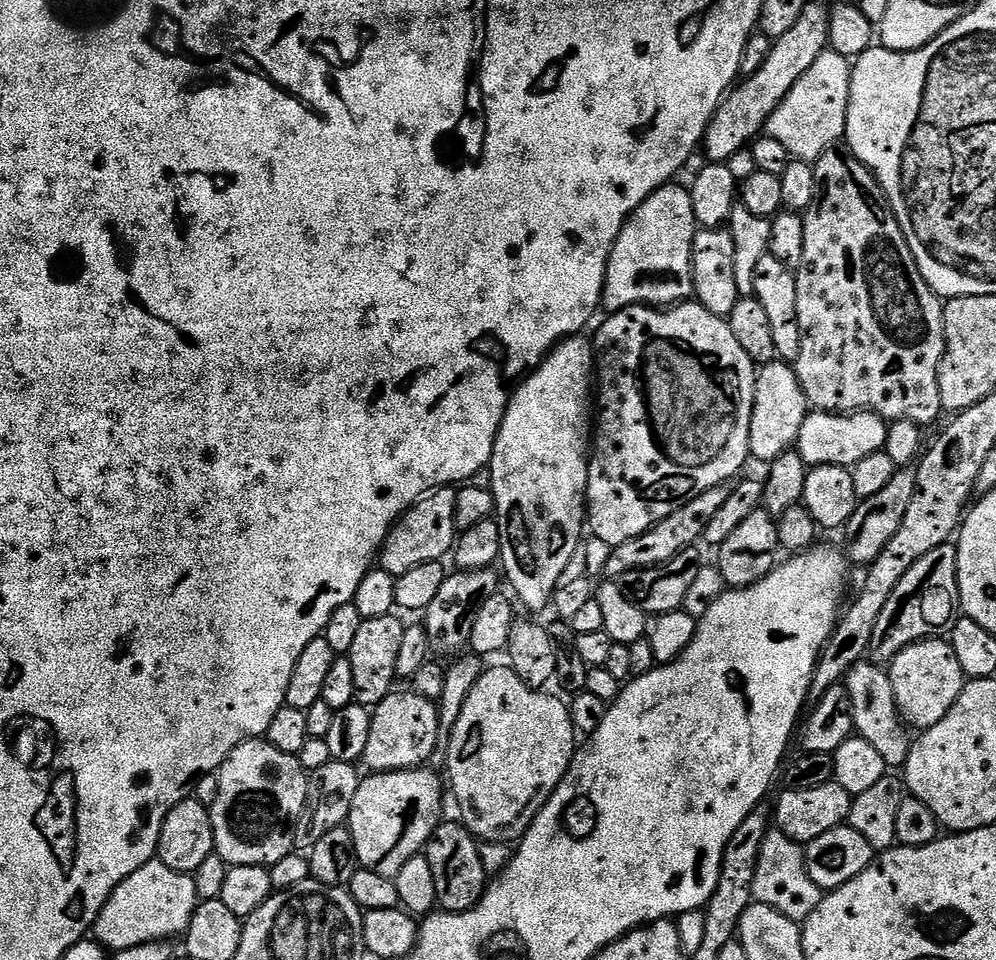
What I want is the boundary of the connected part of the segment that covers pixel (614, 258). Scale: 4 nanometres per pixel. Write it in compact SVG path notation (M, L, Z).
M669 182L650 194L642 206L638 206L628 215L628 221L622 226L614 246L610 250L610 258L606 266L604 279L604 298L602 308L611 314L629 308L635 304L649 306L671 306L687 301L693 295L692 286L692 251L698 225L694 218L694 202L692 193L677 182Z

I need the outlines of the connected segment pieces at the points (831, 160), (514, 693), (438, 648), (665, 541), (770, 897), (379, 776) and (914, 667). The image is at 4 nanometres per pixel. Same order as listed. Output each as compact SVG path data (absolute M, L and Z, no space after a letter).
M833 146L814 161L816 185L814 186L814 202L803 213L806 226L806 247L802 249L802 262L795 269L798 286L798 330L802 330L802 350L794 365L798 374L798 382L806 394L809 405L822 412L851 414L854 412L874 412L885 422L909 420L921 426L927 426L942 416L940 395L938 394L938 370L944 357L944 304L928 283L922 278L920 267L916 265L914 254L906 242L892 213L884 192L875 174L854 155L840 146Z
M503 666L504 668L492 668L481 671L478 682L474 682L474 690L470 690L470 694L466 698L466 702L462 706L462 714L458 714L458 722L452 731L452 737L448 743L448 762L446 771L448 771L448 780L452 783L452 792L456 795L456 804L460 807L459 819L465 828L476 837L480 842L516 842L521 836L526 834L526 830L534 822L534 818L542 810L542 806L554 794L554 790L562 782L562 778L567 774L568 767L572 765L572 760L576 757L578 751L578 733L574 725L572 725L572 713L569 705L564 704L556 696L551 696L548 690L537 690L532 688L526 682L522 682L522 678L518 678L518 674L511 666Z
M480 568L477 572L465 572L456 570L445 575L442 587L438 589L438 594L434 598L434 602L430 602L430 606L425 608L422 613L422 623L426 634L428 635L428 647L433 653L436 652L456 652L452 654L460 654L468 648L470 642L470 630L474 630L474 618L478 614L478 610L482 606L482 602L486 602L486 598L497 595L495 571L492 568Z
M721 486L711 488L702 494L698 494L690 502L678 506L674 514L658 521L650 530L646 530L638 538L630 538L626 542L615 545L610 554L610 562L606 562L604 576L608 578L619 578L627 572L637 572L639 568L658 566L670 558L674 558L682 550L699 545L704 538L706 526L710 524L710 518L718 514L718 510L728 497L729 489Z
M777 828L769 829L763 840L758 868L755 870L752 897L759 905L781 913L799 924L808 920L823 900L823 889L817 886L806 870L803 847L786 838Z
M421 766L397 772L373 772L361 779L346 825L354 838L359 867L394 878L410 858L427 849L428 839L442 820L440 780L428 770Z
M944 638L919 640L902 649L893 658L887 669L890 682L894 686L894 698L900 711L900 719L905 725L916 730L932 728L958 702L958 694L962 694L966 677L962 666L958 666L958 658L954 658L951 643Z

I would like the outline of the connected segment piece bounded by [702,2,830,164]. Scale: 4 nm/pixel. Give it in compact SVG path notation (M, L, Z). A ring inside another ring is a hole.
M816 2L807 4L802 10L802 18L794 22L787 34L782 34L782 38L775 40L758 74L741 79L725 96L716 113L712 115L702 141L702 151L711 163L723 164L734 158L738 150L749 147L752 141L765 131L765 124L788 91L806 74L806 70L818 61L822 53L829 51L829 15L827 7L823 8Z

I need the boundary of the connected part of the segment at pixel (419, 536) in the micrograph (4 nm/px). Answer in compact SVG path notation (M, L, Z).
M452 486L433 488L427 496L423 496L411 508L407 508L388 531L388 537L380 547L378 567L398 577L406 574L406 570L414 570L414 566L419 564L443 561L451 553L458 535L454 518L456 494L457 489Z

